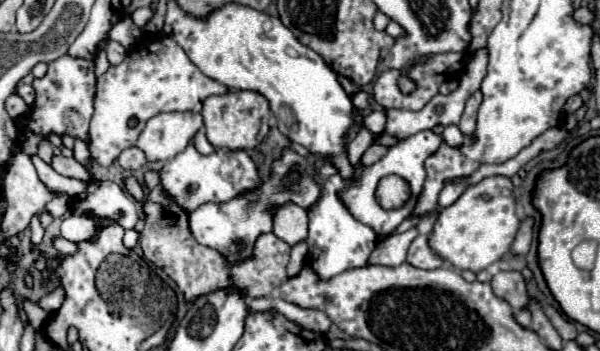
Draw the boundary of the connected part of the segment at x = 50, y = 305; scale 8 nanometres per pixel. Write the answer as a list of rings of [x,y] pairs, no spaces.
[[[57,287],[45,297],[41,298],[38,304],[47,312],[56,312],[65,299],[65,292],[62,287]]]

